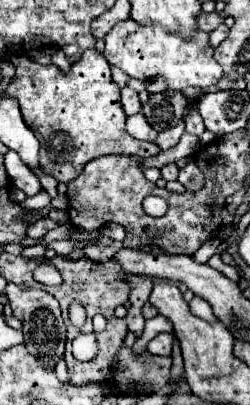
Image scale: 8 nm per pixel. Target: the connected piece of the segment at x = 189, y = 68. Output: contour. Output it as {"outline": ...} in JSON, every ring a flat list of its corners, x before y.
{"outline":[[125,20,117,24,105,36,105,58,109,64,121,68,125,74,137,80,163,78,167,90,185,90,187,86,207,88,211,84,219,84,223,78,223,68,213,58,213,48,209,44,209,34,199,30,195,40,179,40,179,36,167,34,162,26,141,26,133,20]]}

